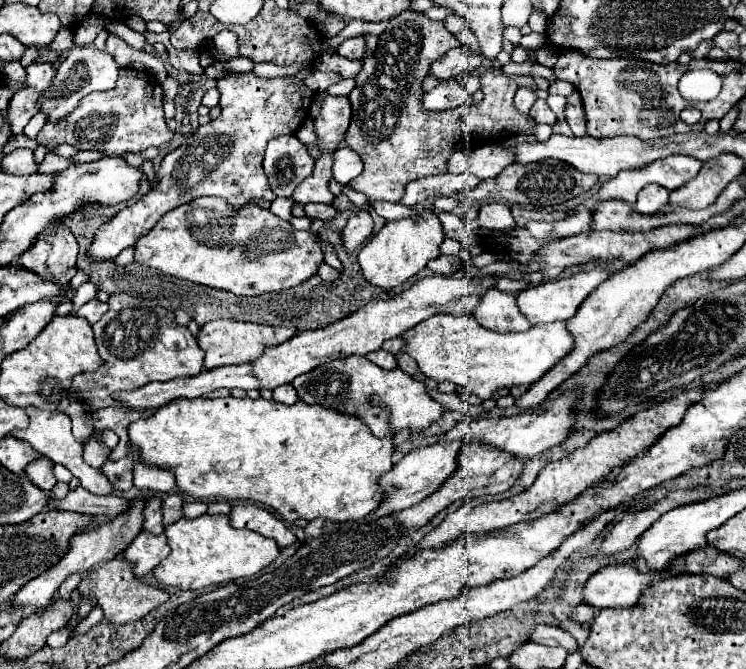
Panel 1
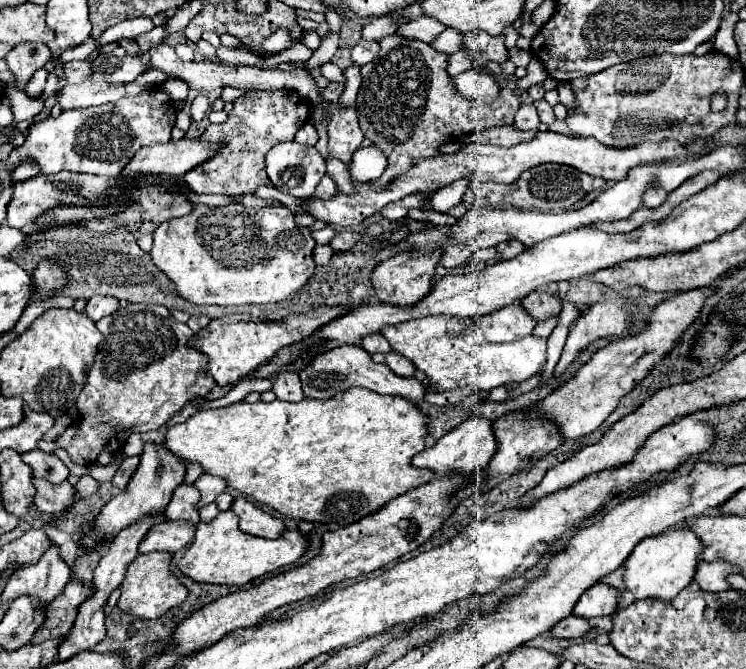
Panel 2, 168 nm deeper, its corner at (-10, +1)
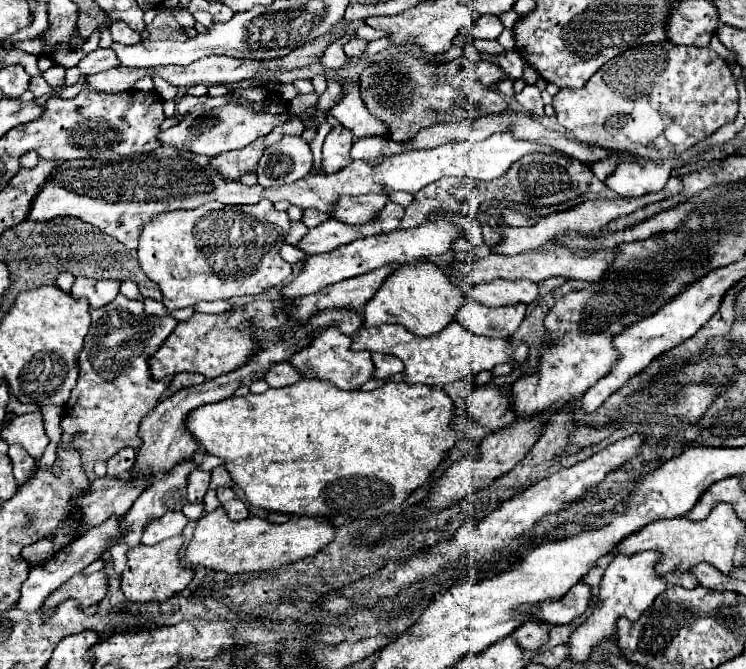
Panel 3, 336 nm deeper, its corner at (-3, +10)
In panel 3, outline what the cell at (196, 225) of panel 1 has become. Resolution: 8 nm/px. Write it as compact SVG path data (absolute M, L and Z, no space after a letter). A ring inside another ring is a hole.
M262 200L252 206L218 206L194 210L176 210L154 216L140 234L138 262L144 274L162 290L162 304L168 312L186 308L198 302L228 300L234 296L262 294L272 286L278 286L292 274L292 266L280 258L278 250L284 244L284 236L290 230L286 212L278 212L272 202Z

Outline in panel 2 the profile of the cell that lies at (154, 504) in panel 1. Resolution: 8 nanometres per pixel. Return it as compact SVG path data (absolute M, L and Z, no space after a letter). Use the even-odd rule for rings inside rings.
M179 485L163 515L167 521L187 521L197 525L199 523L199 511L195 509L197 501L199 501L199 491L193 485Z

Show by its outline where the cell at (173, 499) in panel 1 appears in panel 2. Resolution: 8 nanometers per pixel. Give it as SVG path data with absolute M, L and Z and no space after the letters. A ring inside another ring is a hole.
M205 473L193 485L199 489L199 495L201 495L201 499L197 501L197 509L205 507L207 503L213 503L215 497L219 493L223 493L227 487L227 483L221 477L213 477L213 475L205 475Z

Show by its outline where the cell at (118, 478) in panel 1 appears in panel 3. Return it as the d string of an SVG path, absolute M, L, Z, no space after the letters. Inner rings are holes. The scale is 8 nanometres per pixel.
M124 448L112 456L106 466L110 476L126 476L132 470L132 464L136 464L136 450L134 448Z

